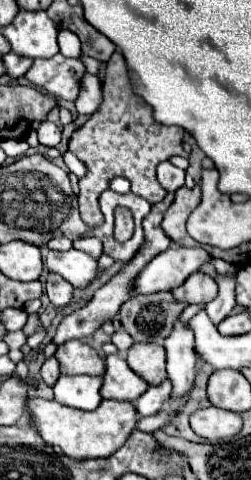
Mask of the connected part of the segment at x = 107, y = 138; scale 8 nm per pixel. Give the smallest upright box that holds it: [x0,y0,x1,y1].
[69,50,187,228]

